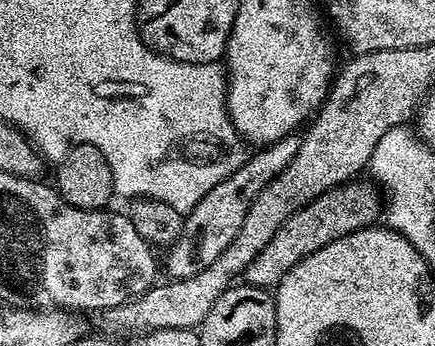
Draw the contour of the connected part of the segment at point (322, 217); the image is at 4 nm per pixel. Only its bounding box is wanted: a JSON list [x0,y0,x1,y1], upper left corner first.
[242,181,382,288]

